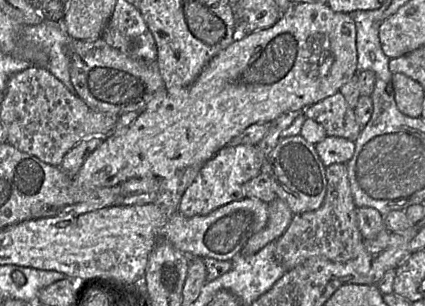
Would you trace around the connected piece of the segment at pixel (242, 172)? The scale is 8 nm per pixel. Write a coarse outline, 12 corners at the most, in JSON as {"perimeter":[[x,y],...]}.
{"perimeter":[[226,145],[200,169],[178,212],[206,215],[245,197],[265,162]]}

